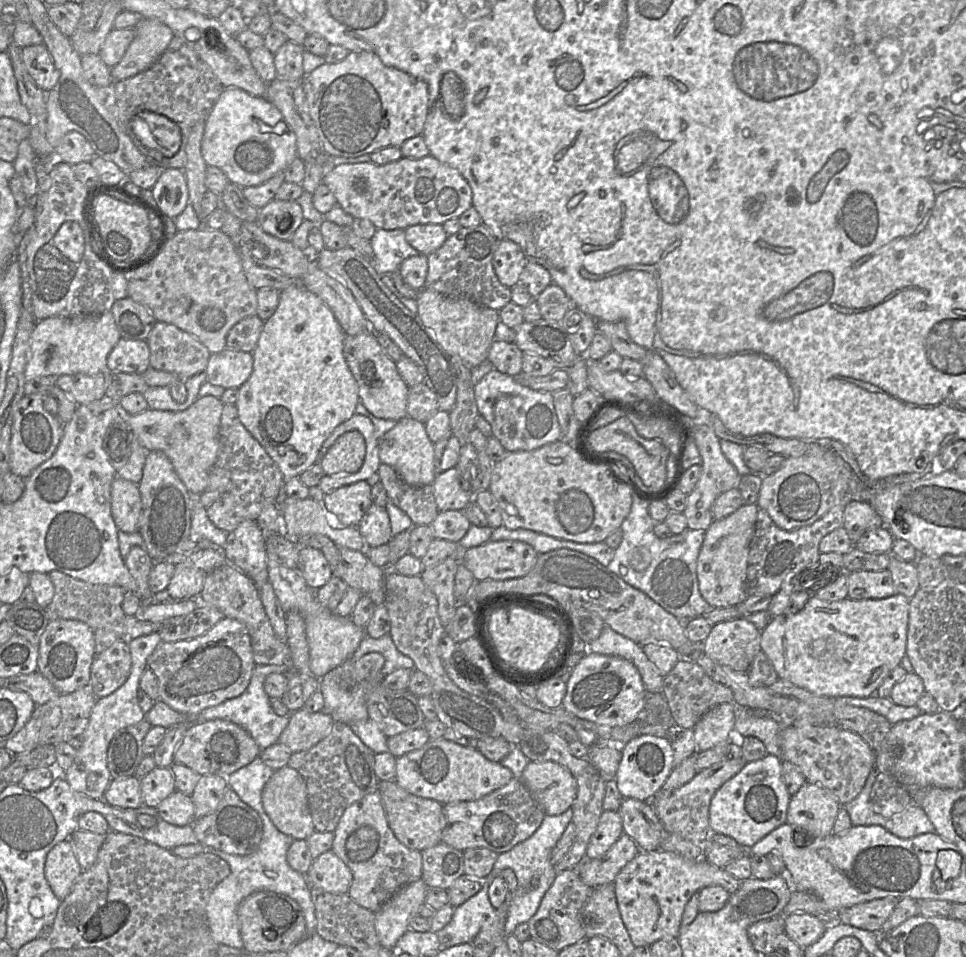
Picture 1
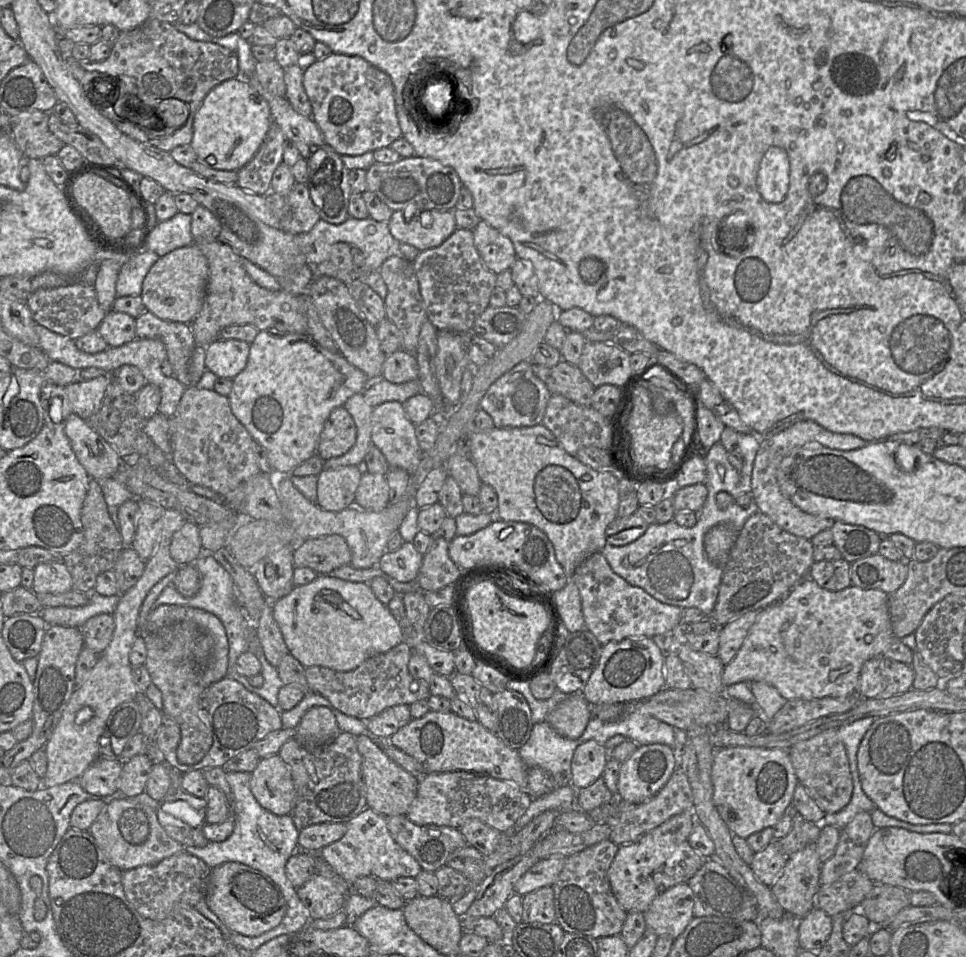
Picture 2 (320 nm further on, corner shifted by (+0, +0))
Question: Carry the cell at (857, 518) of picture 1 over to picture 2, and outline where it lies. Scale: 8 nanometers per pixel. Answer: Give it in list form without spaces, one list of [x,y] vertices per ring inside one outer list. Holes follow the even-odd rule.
[[[836,521],[831,531],[834,537],[833,545],[848,563],[878,553],[882,538],[871,529]]]

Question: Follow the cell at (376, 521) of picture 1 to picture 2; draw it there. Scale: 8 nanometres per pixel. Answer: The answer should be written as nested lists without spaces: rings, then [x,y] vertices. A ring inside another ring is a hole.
[[[364,472],[355,496],[354,506],[373,512],[384,510],[389,504],[389,485],[386,475]]]

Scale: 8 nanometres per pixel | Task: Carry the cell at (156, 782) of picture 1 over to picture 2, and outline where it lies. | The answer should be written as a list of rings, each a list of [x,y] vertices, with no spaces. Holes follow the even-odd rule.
[[[145,753],[121,761],[122,770],[118,780],[119,795],[135,797],[145,791],[153,761]]]

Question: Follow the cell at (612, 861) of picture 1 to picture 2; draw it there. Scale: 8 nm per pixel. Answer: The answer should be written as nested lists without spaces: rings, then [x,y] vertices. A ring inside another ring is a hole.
[[[553,855],[540,859],[514,885],[514,892],[520,896],[533,892],[544,886],[552,886],[561,873],[566,857]]]

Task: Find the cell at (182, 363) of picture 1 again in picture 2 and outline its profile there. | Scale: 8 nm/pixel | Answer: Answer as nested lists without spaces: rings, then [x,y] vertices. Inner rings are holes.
[[[145,310],[135,322],[137,337],[161,340],[165,344],[174,376],[185,386],[192,385],[188,369],[196,341],[191,325],[161,319],[149,310]]]

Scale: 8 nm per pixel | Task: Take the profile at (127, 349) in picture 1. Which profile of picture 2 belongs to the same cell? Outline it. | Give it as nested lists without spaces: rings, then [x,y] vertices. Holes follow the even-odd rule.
[[[107,310],[97,331],[110,347],[119,347],[135,338],[136,318],[115,310]]]

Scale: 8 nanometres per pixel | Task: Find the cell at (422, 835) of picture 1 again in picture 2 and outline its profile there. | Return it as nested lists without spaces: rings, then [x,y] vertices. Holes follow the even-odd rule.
[[[359,735],[356,741],[362,757],[362,776],[366,786],[367,806],[384,817],[406,815],[416,798],[419,778],[392,761],[371,735]]]

